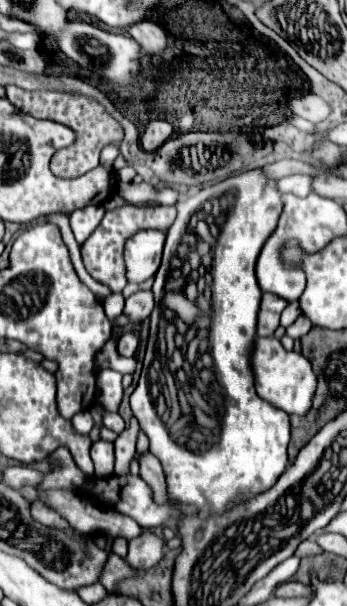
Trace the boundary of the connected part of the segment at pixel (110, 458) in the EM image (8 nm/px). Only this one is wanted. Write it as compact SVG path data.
M98 440L92 444L92 460L96 466L96 478L104 478L104 476L112 476L114 470L114 444L106 442L106 440Z

